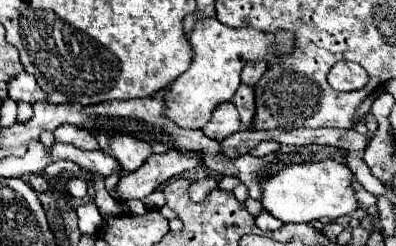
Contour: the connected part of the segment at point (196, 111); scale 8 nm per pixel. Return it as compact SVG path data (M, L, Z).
M217 17L199 19L193 27L189 43L195 51L191 67L171 83L171 93L165 95L165 115L181 127L201 129L217 105L233 99L237 85L241 85L241 71L245 63L263 61L267 65L281 63L281 57L295 51L295 35L291 31L261 33L251 27L225 27Z

